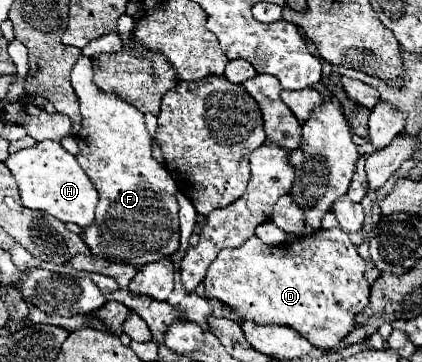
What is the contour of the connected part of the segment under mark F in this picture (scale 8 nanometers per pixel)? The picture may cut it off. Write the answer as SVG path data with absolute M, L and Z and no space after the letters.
M87 56L79 58L79 62L71 70L71 84L75 94L79 96L83 114L83 130L77 134L79 154L75 158L99 194L95 222L87 226L83 234L83 240L87 242L91 254L103 260L131 264L135 268L171 256L179 248L179 204L175 198L177 184L171 178L171 174L163 166L159 166L151 156L151 140L145 128L145 116L131 104L123 102L121 98L115 98L115 94L103 94L101 90L95 90L93 68Z

